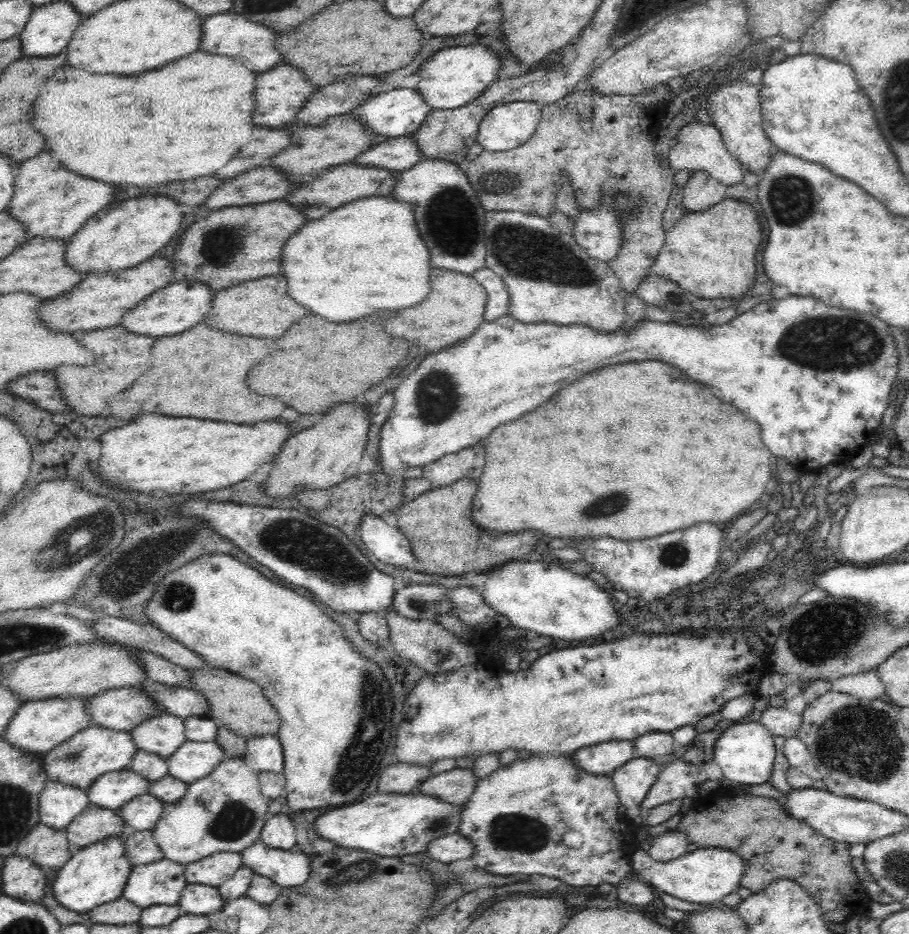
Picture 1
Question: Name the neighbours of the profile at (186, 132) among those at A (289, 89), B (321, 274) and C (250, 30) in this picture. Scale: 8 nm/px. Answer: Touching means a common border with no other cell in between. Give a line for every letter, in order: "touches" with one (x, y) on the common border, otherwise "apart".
A: touches (254, 100)
B: apart
C: touches (230, 57)

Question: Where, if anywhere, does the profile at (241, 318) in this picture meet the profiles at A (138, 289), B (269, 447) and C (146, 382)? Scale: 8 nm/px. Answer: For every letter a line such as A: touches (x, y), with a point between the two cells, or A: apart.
A: apart
B: apart
C: touches (236, 333)

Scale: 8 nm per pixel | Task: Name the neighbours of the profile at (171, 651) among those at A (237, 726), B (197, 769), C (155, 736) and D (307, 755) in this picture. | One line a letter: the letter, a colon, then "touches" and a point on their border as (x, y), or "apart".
A: touches (195, 668)
B: apart
C: apart
D: touches (179, 643)

